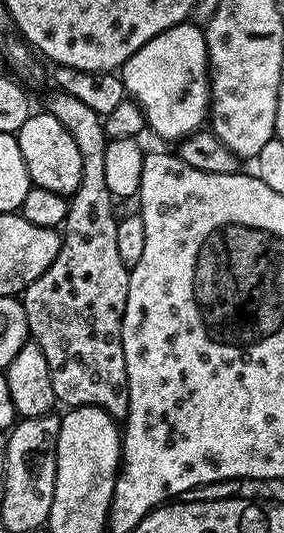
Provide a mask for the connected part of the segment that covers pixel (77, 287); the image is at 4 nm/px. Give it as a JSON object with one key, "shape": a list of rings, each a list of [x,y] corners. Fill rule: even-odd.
{"shape":[[[53,90],[49,96],[49,105],[47,105],[49,115],[53,116],[63,127],[69,131],[71,138],[75,138],[75,146],[79,149],[79,158],[83,158],[83,174],[79,186],[73,191],[72,196],[68,197],[69,209],[67,210],[67,218],[63,225],[63,235],[61,238],[61,249],[59,254],[55,254],[55,262],[51,262],[51,266],[47,266],[47,270],[43,270],[43,274],[39,278],[35,278],[35,282],[31,282],[26,286],[23,293],[23,303],[25,313],[27,314],[27,326],[29,327],[29,335],[32,343],[39,346],[39,350],[43,350],[43,358],[47,358],[47,370],[51,370],[51,386],[55,390],[58,401],[69,408],[78,408],[79,406],[99,406],[107,414],[111,414],[113,419],[121,422],[127,413],[129,413],[129,391],[127,390],[127,362],[123,358],[123,338],[121,337],[121,327],[123,326],[123,310],[127,306],[127,286],[129,285],[129,269],[126,268],[123,258],[119,258],[119,245],[115,230],[117,229],[118,217],[113,216],[113,204],[115,198],[111,194],[111,190],[107,190],[107,182],[105,180],[105,155],[107,154],[107,146],[110,139],[105,134],[105,121],[95,110],[91,110],[91,106],[87,106],[83,102],[79,102],[79,98],[71,98],[71,94],[60,90]]]}

